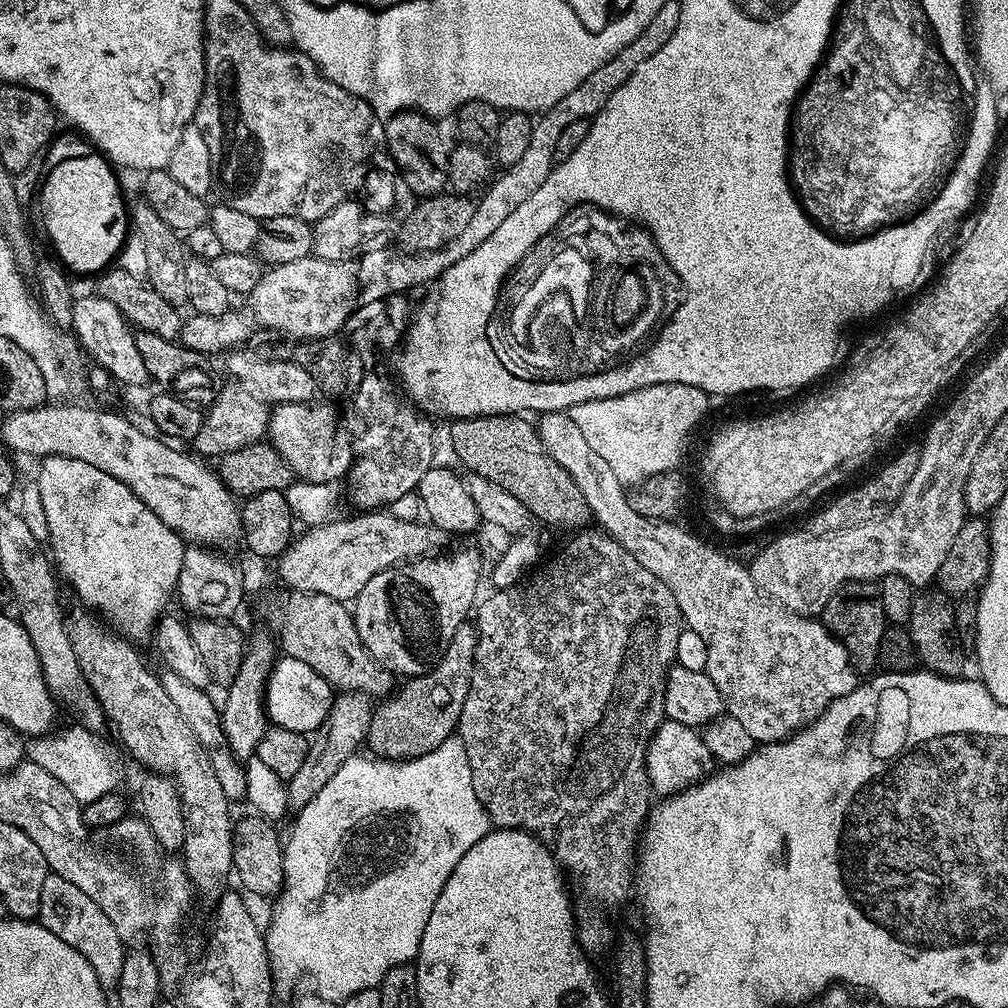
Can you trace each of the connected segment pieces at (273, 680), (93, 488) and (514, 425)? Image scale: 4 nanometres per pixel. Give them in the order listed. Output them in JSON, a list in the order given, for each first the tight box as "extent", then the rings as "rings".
[{"extent":[264,655,334,734],"rings":[[[281,655],[273,663],[272,672],[268,675],[268,683],[264,689],[264,703],[268,719],[275,727],[312,734],[324,724],[328,711],[331,710],[334,689],[306,662],[298,662],[298,658]]]},{"extent":[34,456,186,642],"rings":[[[46,456],[39,461],[39,464],[40,473],[34,476],[34,483],[38,486],[38,494],[42,494],[42,506],[46,509],[46,526],[48,527],[46,544],[50,549],[50,556],[54,561],[55,571],[62,577],[63,583],[65,580],[76,591],[77,598],[85,604],[81,605],[93,613],[101,612],[113,624],[111,627],[121,637],[127,638],[132,642],[144,640],[147,636],[149,639],[155,633],[156,624],[159,622],[160,617],[165,615],[167,608],[164,607],[171,600],[173,603],[176,596],[178,574],[182,574],[182,558],[184,557],[186,547],[185,541],[177,532],[170,530],[170,526],[166,526],[166,522],[162,522],[162,518],[158,518],[158,514],[154,514],[154,510],[150,510],[150,506],[143,504],[134,494],[134,490],[130,490],[130,486],[118,482],[118,478],[106,474],[106,470],[98,470],[98,466],[90,466],[90,462],[82,462],[78,458],[70,458],[69,456]]]},{"extent":[448,414,590,530],"rings":[[[520,414],[506,416],[471,416],[465,420],[451,421],[448,436],[452,439],[452,452],[465,464],[469,473],[476,473],[482,478],[489,479],[495,485],[502,487],[510,494],[518,498],[523,506],[526,506],[530,514],[544,524],[553,524],[556,528],[572,528],[580,530],[590,520],[590,513],[586,506],[586,498],[582,498],[582,490],[574,486],[574,480],[550,454],[544,452],[540,436],[536,433],[536,424],[531,419]]]}]

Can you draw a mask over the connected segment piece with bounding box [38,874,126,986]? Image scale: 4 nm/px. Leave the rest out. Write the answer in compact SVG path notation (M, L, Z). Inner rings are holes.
M49 874L42 884L40 914L38 923L46 926L50 934L58 934L62 942L74 946L90 966L94 966L94 974L105 986L116 986L122 974L126 941L114 930L114 922L102 914L102 906L94 902L94 898L82 894L74 882L66 882L66 878Z

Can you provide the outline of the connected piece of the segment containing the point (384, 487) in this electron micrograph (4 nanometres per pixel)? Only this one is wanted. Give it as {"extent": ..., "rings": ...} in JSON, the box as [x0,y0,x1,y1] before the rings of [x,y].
{"extent":[346,370,434,510],"rings":[[[368,370],[358,390],[350,396],[352,413],[346,416],[346,431],[352,441],[352,468],[346,477],[346,496],[352,499],[356,510],[387,509],[402,494],[416,492],[426,470],[434,466],[433,421],[402,398],[394,384],[393,388],[382,373]]]}

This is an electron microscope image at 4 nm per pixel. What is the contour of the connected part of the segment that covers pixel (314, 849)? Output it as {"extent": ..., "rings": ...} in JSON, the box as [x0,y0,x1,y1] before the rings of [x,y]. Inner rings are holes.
{"extent":[264,738,490,1002],"rings":[[[459,738],[442,742],[442,746],[430,750],[430,754],[422,754],[413,760],[386,760],[371,754],[355,754],[342,763],[334,778],[304,808],[299,809],[295,816],[292,833],[286,836],[286,843],[283,845],[284,886],[275,897],[276,905],[272,908],[272,917],[269,918],[268,928],[266,924],[264,932],[264,945],[268,951],[272,979],[277,989],[286,987],[288,980],[296,980],[300,975],[309,976],[316,983],[315,995],[323,1000],[337,1002],[358,990],[377,987],[384,975],[394,970],[394,966],[412,964],[415,961],[422,934],[426,930],[426,922],[430,922],[430,910],[434,910],[434,902],[438,902],[438,894],[442,894],[446,878],[450,878],[454,866],[458,866],[458,858],[462,858],[462,854],[466,854],[466,850],[470,850],[470,846],[474,846],[474,842],[478,842],[490,830],[488,812],[482,802],[478,802],[478,794],[474,794],[470,762]]]}

